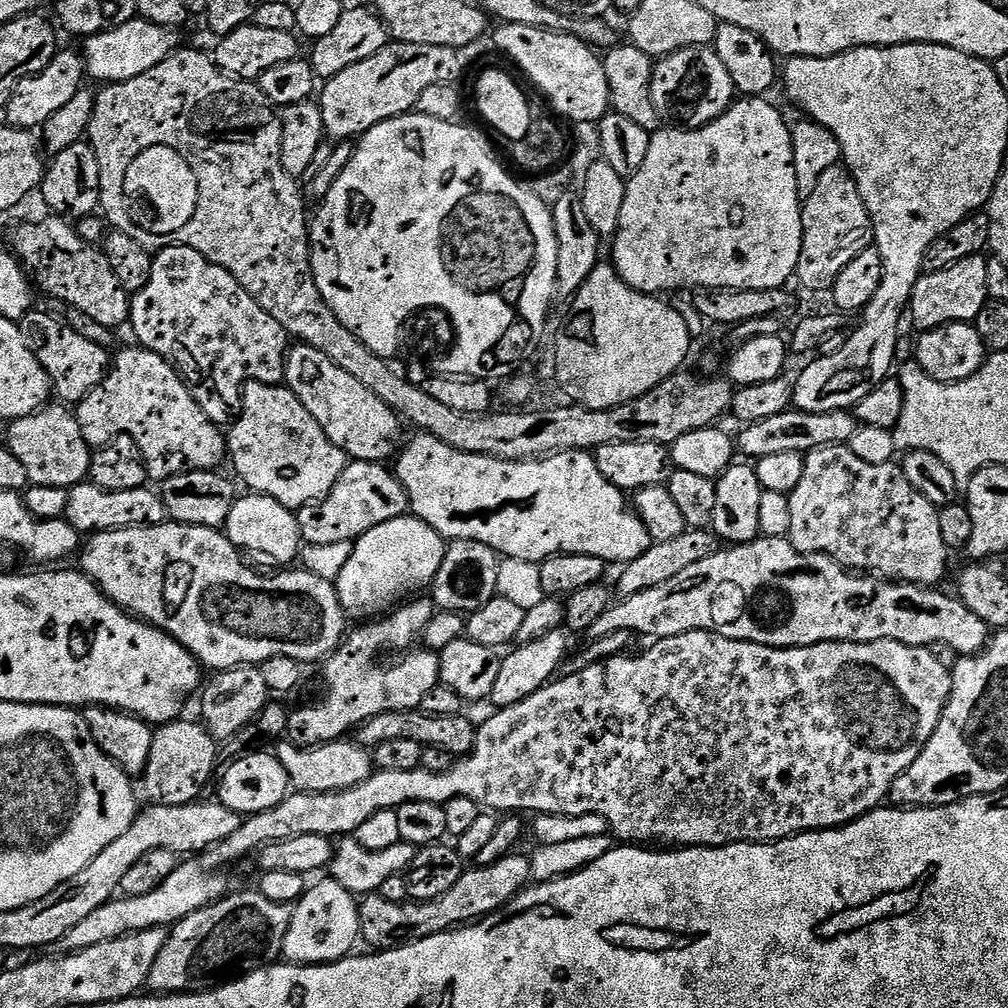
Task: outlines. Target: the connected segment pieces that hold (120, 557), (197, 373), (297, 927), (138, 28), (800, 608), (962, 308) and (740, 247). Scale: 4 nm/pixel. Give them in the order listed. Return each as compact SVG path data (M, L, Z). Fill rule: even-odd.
M165 522L163 524L151 524L145 528L123 528L122 530L114 530L113 532L98 532L87 537L79 556L79 571L83 572L103 592L105 598L113 600L128 615L136 617L137 620L143 620L144 623L151 624L154 628L160 628L167 636L172 636L205 669L212 668L211 670L215 670L216 672L224 672L227 668L259 666L270 658L290 658L291 660L301 662L317 660L317 662L320 662L331 656L332 651L338 647L346 635L346 627L344 628L346 617L340 605L340 600L336 597L333 581L315 577L314 574L305 570L298 570L298 572L284 570L281 571L284 572L281 576L255 576L240 561L242 559L241 553L230 543L227 535L218 528Z
M175 242L169 244L169 248L162 249L160 253L157 251L153 255L150 282L146 282L146 286L142 286L142 290L131 297L132 315L130 317L130 329L132 328L133 334L140 339L137 340L139 347L158 354L184 379L184 384L190 390L194 402L198 402L198 406L206 414L206 418L210 418L212 424L217 426L231 426L235 424L237 416L240 415L240 402L245 384L250 383L251 380L262 382L263 384L283 385L285 383L285 368L290 349L288 331L278 322L274 322L274 318L270 318L270 314L266 314L266 310L262 310L262 306L258 306L258 302L254 302L254 298L250 298L250 294L246 294L246 290L241 288L240 283L222 266L210 262L201 252L193 248L188 248L184 244Z
M320 880L305 896L297 899L292 921L286 930L283 959L289 964L332 964L345 959L360 940L360 914L357 897L347 892L337 880Z
M139 18L126 22L126 26L118 26L109 32L94 34L83 41L82 55L84 66L89 77L100 80L101 85L121 84L130 78L138 78L138 74L146 74L146 70L154 70L158 62L181 47L181 33L171 28L154 26Z
M757 538L751 540L748 544L728 546L723 550L717 550L710 558L702 558L702 562L698 562L695 566L689 566L688 569L682 570L682 574L674 574L674 578L670 578L670 582L662 582L662 586L653 586L650 590L642 590L642 594L623 597L619 602L616 602L620 604L613 603L608 611L602 614L602 618L598 618L598 622L594 622L594 626L590 632L593 637L597 638L612 634L618 630L628 630L633 634L642 632L644 635L652 636L651 638L655 638L656 640L665 640L671 636L686 634L687 632L717 632L726 638L754 642L755 644L761 644L767 648L805 648L806 646L814 646L815 644L830 642L831 640L845 640L851 644L869 644L870 642L878 642L879 640L893 640L894 642L909 644L915 648L926 648L934 644L945 644L946 646L950 646L950 650L956 652L957 657L975 656L983 652L990 640L988 624L982 622L982 618L978 618L978 614L971 612L955 595L949 594L949 596L947 596L944 592L936 591L940 590L932 586L921 586L919 584L885 582L883 579L877 578L872 574L853 574L851 571L841 568L836 561L831 560L828 556L797 552L796 549L793 548L791 540L787 538Z
M981 254L962 258L954 266L941 272L924 272L912 291L912 300L908 304L910 320L916 330L929 332L947 324L972 324L978 314L982 314L982 306L989 302L986 290L986 266L989 257Z
M740 98L737 99L725 112L714 122L710 122L701 128L674 128L671 126L661 127L659 130L651 133L652 141L650 142L650 150L646 150L646 162L642 162L642 166L627 181L628 189L626 190L626 198L622 202L622 210L620 211L620 221L616 227L616 234L611 241L612 257L611 263L615 270L623 280L628 283L636 292L645 294L664 294L660 292L680 292L683 288L692 288L691 290L731 290L741 292L742 290L780 290L786 278L796 274L798 266L798 254L802 254L802 218L800 210L802 207L802 197L798 194L798 178L794 178L794 150L792 149L792 130L789 121L784 121L784 116L768 101L768 98Z

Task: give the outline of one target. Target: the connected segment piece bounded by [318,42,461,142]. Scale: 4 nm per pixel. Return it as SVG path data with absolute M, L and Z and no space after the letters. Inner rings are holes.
M389 42L378 54L346 66L342 74L323 81L318 92L325 137L332 142L352 142L365 136L376 124L413 111L418 98L430 86L451 84L457 79L460 56L457 49L446 46Z

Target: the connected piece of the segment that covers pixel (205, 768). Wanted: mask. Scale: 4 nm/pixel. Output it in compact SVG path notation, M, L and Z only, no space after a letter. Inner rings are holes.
M177 718L171 724L161 724L152 733L150 758L142 777L149 805L182 806L201 799L204 787L212 780L216 768L217 741L204 729L203 723Z

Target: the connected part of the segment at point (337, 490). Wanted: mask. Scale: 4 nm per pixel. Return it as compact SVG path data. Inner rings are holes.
M374 461L349 462L342 470L338 482L334 482L330 494L296 512L301 541L305 545L314 546L327 546L338 542L353 543L362 534L374 530L374 526L382 526L382 522L390 522L405 515L409 511L408 495L395 473L389 469L387 472L386 468L383 463Z

